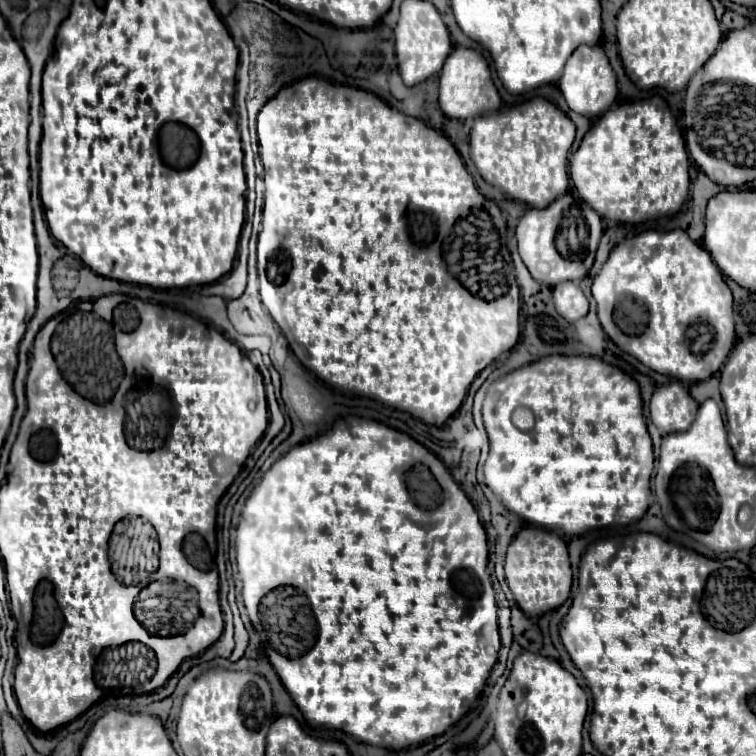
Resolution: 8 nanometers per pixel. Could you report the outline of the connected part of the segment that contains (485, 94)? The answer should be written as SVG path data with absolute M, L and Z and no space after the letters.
M454 47L454 51L450 53L450 57L446 59L440 71L438 103L444 115L454 117L454 119L478 117L478 115L496 111L500 107L500 95L496 91L496 85L492 83L490 65L480 51L472 47Z

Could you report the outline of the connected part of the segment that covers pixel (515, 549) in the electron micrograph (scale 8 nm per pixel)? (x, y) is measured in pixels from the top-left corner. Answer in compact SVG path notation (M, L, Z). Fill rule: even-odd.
M532 525L520 529L508 547L504 569L506 569L506 583L518 607L530 617L544 615L546 611L560 607L570 595L572 567L568 559L568 549L564 539L550 529Z

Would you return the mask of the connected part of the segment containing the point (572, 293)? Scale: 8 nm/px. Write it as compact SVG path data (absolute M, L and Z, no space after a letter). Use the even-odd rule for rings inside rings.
M564 281L554 287L554 305L556 311L570 323L582 319L588 313L588 299L576 281Z

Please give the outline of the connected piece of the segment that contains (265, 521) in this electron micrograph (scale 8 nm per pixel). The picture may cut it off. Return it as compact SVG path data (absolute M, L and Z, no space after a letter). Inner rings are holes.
M350 415L348 416L348 419L342 418L342 421L336 421L333 427L324 434L310 439L310 441L306 441L306 443L300 443L300 445L292 447L286 455L282 455L282 457L264 473L262 481L252 489L250 497L248 497L246 503L244 503L244 509L242 509L242 515L240 515L240 523L238 523L238 527L236 527L236 561L238 561L238 573L240 573L240 577L242 577L242 585L244 585L244 589L242 589L242 599L244 599L244 603L241 599L237 599L237 606L250 638L250 645L247 648L244 657L246 657L248 649L250 649L252 655L254 655L254 649L258 649L258 651L256 651L256 657L260 657L261 637L253 627L250 619L252 619L252 621L258 621L258 605L260 605L260 599L262 599L268 591L272 591L272 589L276 589L276 587L280 587L280 585L292 585L292 587L302 589L302 591L308 595L308 599L310 599L310 615L302 615L302 621L298 621L298 625L290 625L292 629L286 631L286 639L288 639L288 635L290 635L290 649L278 653L276 650L267 647L265 649L265 654L270 663L272 663L272 667L276 669L280 681L282 681L284 687L288 689L290 697L294 699L294 703L298 705L298 709L302 711L302 715L306 717L306 721L312 723L312 725L326 725L326 727L330 727L330 729L340 729L340 731L344 731L344 733L356 737L356 739L362 741L362 743L380 745L380 747L387 747L388 749L408 749L410 747L416 747L429 740L430 737L442 735L450 725L454 725L454 723L461 719L462 715L470 709L472 701L476 701L476 697L482 693L482 689L484 689L484 685L486 685L486 679L488 679L488 675L490 675L490 669L492 669L492 665L496 663L498 649L500 649L500 635L498 635L498 617L496 617L496 601L494 601L492 579L490 579L490 575L486 573L486 565L488 565L488 545L486 545L484 525L481 523L480 519L478 519L478 513L476 513L474 505L468 501L468 497L464 495L464 491L456 485L456 481L454 481L452 475L448 473L446 465L444 465L434 453L430 453L424 445L420 445L418 441L414 441L412 437L408 437L406 433L396 431L396 429L392 429L392 427L386 427L386 425L382 425L382 423L378 421Z

